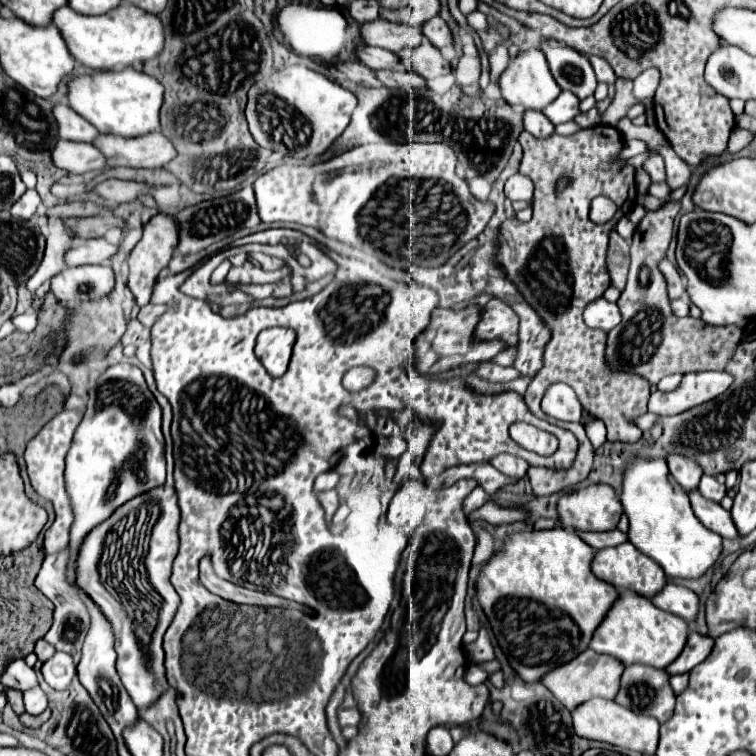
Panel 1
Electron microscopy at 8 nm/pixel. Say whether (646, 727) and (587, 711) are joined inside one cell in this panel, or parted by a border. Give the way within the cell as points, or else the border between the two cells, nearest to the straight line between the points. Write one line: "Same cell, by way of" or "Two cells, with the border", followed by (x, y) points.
Same cell, by way of (615, 724)

